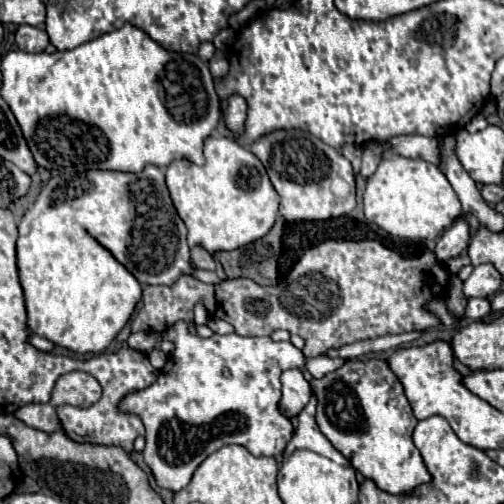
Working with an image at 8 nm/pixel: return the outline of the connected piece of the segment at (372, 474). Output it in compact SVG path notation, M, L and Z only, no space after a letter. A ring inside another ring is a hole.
M350 359L320 381L314 381L308 371L304 375L318 397L316 421L320 431L364 479L374 481L378 489L390 495L410 495L418 485L432 481L412 441L418 419L412 413L402 383L384 359Z

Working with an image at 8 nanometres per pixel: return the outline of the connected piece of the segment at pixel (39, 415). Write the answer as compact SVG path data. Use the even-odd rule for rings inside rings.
M46 403L46 405L24 405L20 407L14 417L18 417L20 421L24 421L30 427L42 429L46 433L52 433L56 429L60 429L60 421L56 417L54 405Z

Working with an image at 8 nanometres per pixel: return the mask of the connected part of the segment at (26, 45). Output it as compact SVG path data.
M20 25L16 31L16 45L20 51L26 53L40 53L48 47L48 35L42 27Z

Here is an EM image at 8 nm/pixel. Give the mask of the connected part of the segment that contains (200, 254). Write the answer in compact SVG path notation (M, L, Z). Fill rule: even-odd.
M194 247L192 249L192 259L198 265L198 269L206 269L206 271L216 271L216 261L212 259L212 255L202 249L202 247Z

